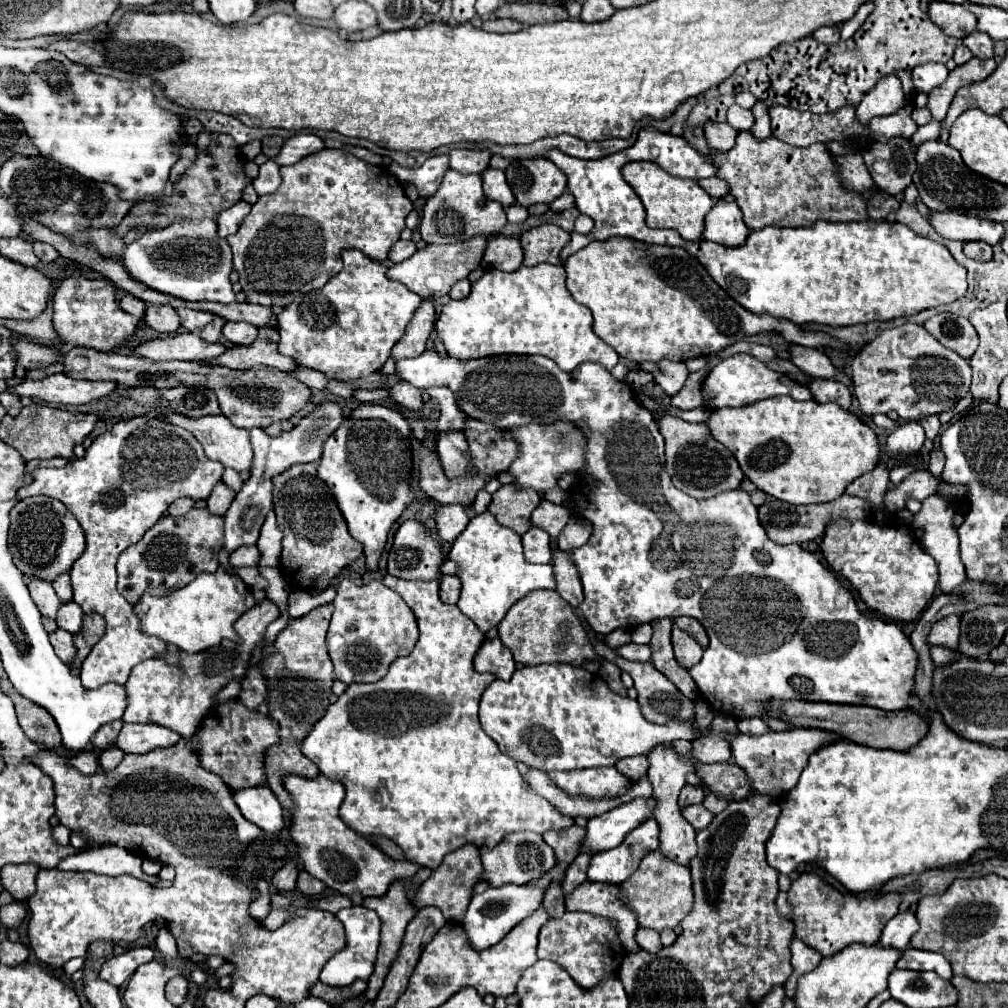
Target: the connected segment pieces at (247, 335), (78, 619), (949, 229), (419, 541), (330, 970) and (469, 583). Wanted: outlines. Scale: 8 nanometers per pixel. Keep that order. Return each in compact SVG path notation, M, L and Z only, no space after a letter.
M226 322L222 336L228 338L232 344L252 344L258 336L258 328L250 326L248 322Z
M72 600L70 602L62 602L60 610L56 614L58 626L68 630L70 634L76 634L82 628L82 618L84 618L82 608L76 602L72 602Z
M932 212L928 216L928 222L942 238L960 240L960 242L982 240L988 242L990 246L996 246L1004 236L1002 224L978 216L958 214L958 212Z
M418 520L400 524L388 554L388 574L404 580L438 580L444 550Z
M364 906L344 908L336 916L346 928L346 948L340 954L330 958L330 962L324 966L320 974L320 982L328 986L350 986L354 980L360 980L360 978L368 980L374 970L378 944L380 944L380 920L374 910L368 910Z
M490 512L472 516L464 532L450 548L450 558L458 564L458 578L462 582L462 594L458 608L486 634L498 626L512 604L524 598L534 588L555 590L556 583L550 564L526 564L522 554L520 536L496 522Z

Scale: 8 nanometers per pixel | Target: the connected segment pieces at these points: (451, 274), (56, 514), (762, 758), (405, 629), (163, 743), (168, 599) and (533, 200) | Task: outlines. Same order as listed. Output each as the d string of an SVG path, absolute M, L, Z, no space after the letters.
M474 236L466 242L448 244L448 246L428 244L426 248L416 250L408 260L394 264L386 276L390 280L402 282L408 290L418 294L420 298L440 298L446 296L458 280L464 280L472 270L480 266L484 256L484 246L486 246L486 236Z
M48 496L24 498L12 508L10 520L12 520L12 524L10 524L10 534L8 534L8 546L10 546L10 552L14 556L14 564L26 576L34 576L34 578L42 578L42 580L54 580L58 574L68 572L72 568L72 564L84 552L84 546L86 546L84 532L82 532L78 520L70 514L70 510L60 500L54 500Z
M790 728L782 732L760 734L760 736L726 734L726 740L732 746L732 758L746 772L748 784L758 794L768 794L768 796L780 796L780 794L790 792L796 786L802 770L806 768L810 754L816 752L820 746L834 742L836 738L840 736L824 732L824 730L812 730L812 728Z
M342 580L334 598L334 614L328 628L328 652L334 662L334 674L336 680L342 680L346 684L352 682L378 682L386 676L388 666L400 658L408 656L418 640L418 626L414 612L406 606L402 596L398 596L394 590L386 588L382 582L370 582L366 586L356 586L350 580Z
M124 724L116 746L126 754L146 754L154 748L170 748L178 742L178 732L158 724Z
M220 566L212 574L198 574L190 584L166 596L144 594L140 604L134 606L134 610L146 634L158 636L160 640L174 644L184 652L202 652L212 646L218 646L224 638L238 642L234 622L254 604L254 594L246 590L246 584L234 572L228 572Z
M528 158L528 160L514 160L506 168L508 184L516 196L516 202L520 206L532 206L532 204L550 204L554 198L558 198L566 190L566 176L554 166L554 162L546 158Z

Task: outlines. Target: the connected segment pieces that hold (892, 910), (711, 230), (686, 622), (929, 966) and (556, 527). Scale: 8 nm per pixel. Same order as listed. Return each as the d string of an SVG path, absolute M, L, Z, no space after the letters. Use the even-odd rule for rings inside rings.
M802 872L798 878L792 880L792 886L788 890L788 902L792 908L790 920L796 926L796 938L826 958L834 956L854 942L878 942L886 922L898 914L900 894L868 896L840 892L840 888L830 886L818 872Z
M718 200L704 218L704 240L718 242L722 246L742 246L750 230L742 220L742 212L736 202Z
M680 616L680 618L674 618L674 624L680 628L680 630L684 630L684 632L688 632L702 648L706 648L708 646L708 636L706 636L706 630L702 628L702 624L696 620L696 618L688 618L688 616Z
M908 948L908 950L904 950L902 958L898 960L898 968L906 968L906 970L934 970L942 978L948 978L948 980L952 978L950 962L938 952L922 952L922 950L916 950L916 948Z
M542 500L532 512L532 524L546 530L550 536L558 536L568 520L570 514L563 505L556 505L547 500Z

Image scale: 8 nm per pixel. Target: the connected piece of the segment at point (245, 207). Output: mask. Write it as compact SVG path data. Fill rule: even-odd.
M240 200L238 204L230 206L228 210L222 210L218 216L218 234L222 234L222 238L228 238L230 234L236 234L240 228L240 222L246 218L246 214L250 212L250 204Z

